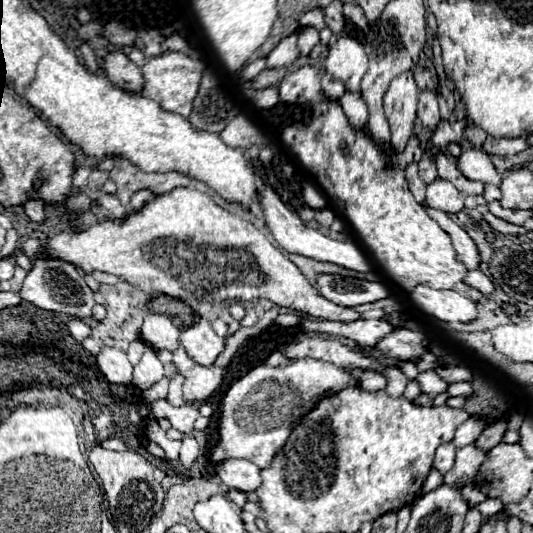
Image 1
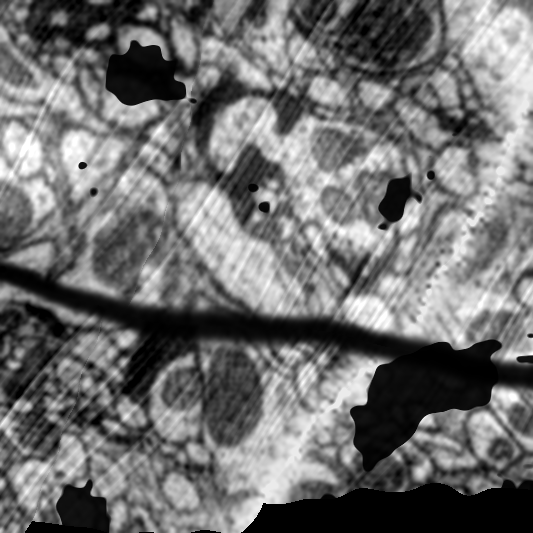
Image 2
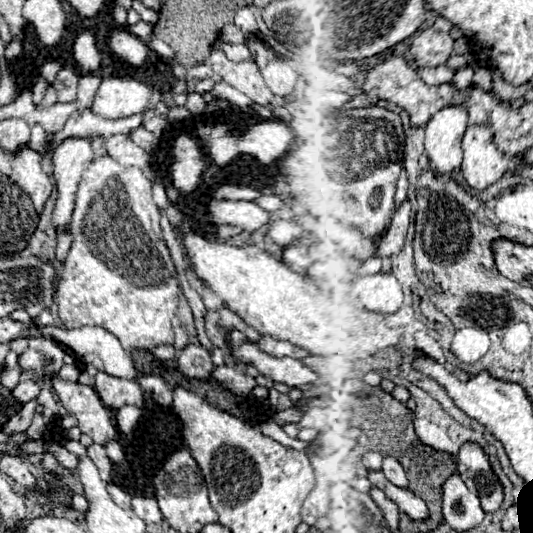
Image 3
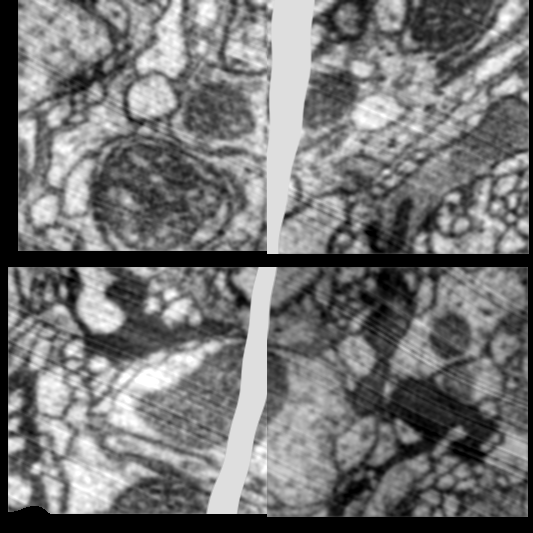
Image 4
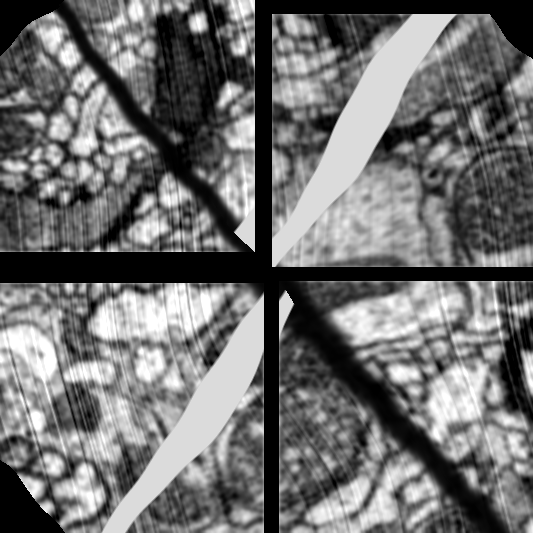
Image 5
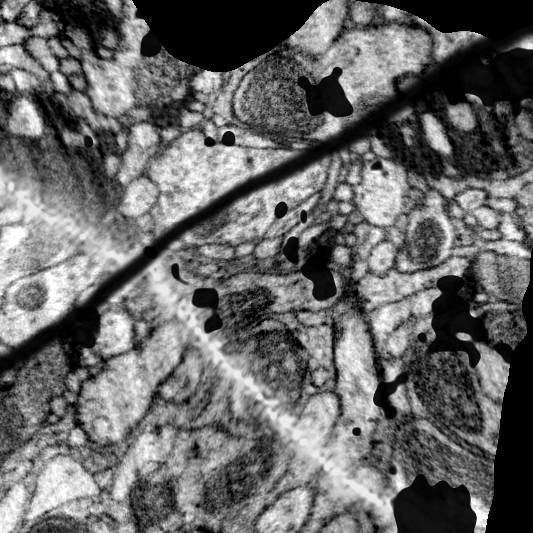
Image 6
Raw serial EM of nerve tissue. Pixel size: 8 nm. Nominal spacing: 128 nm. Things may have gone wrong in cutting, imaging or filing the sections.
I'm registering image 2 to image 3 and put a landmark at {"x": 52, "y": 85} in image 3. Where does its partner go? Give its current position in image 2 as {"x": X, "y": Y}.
{"x": 57, "y": 78}

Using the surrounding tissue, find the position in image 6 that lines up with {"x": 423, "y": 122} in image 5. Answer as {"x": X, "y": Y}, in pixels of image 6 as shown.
{"x": 184, "y": 93}

